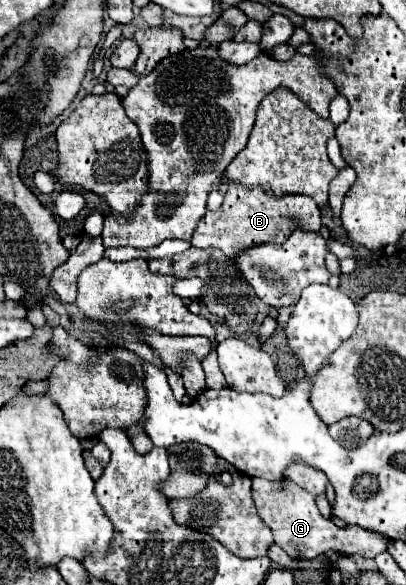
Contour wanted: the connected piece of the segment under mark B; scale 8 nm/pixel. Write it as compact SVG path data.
M228 186L224 194L224 204L216 212L206 212L204 218L198 222L194 236L190 244L194 248L220 248L224 254L230 256L230 260L236 260L236 254L248 246L254 244L282 244L288 234L292 232L292 226L302 226L308 232L318 232L322 228L320 220L320 208L312 198L308 196L282 196L272 198L264 194L264 190L248 190L246 186Z

